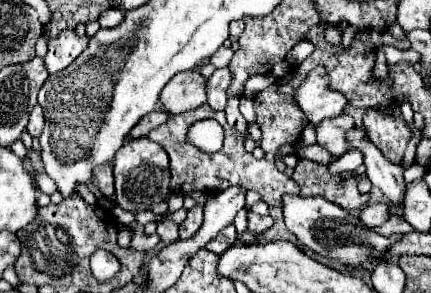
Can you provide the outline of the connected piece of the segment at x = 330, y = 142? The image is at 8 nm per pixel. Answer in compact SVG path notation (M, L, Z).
M341 114L339 118L327 118L315 126L317 130L317 144L329 150L335 156L341 156L347 150L345 132L353 128L353 118L349 114Z

